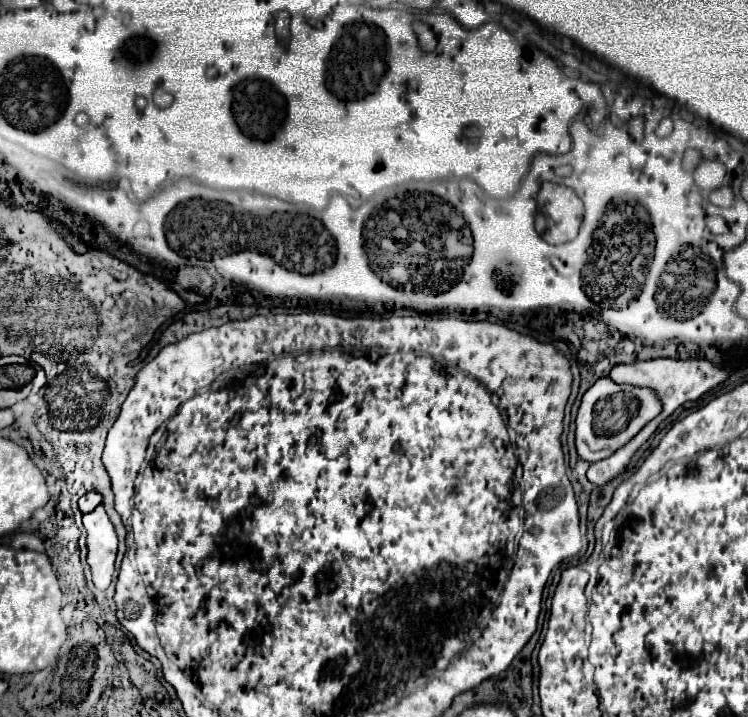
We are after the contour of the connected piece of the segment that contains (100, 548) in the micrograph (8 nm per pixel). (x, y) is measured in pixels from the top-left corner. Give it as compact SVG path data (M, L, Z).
M103 504L83 514L83 526L87 530L87 564L93 574L93 584L99 590L107 590L115 572L117 534Z

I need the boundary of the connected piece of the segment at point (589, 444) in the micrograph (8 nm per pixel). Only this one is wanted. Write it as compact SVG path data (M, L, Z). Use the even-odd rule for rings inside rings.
M599 378L581 398L577 414L577 454L585 462L597 462L625 446L649 420L661 412L661 402L649 388L615 384L611 378Z

